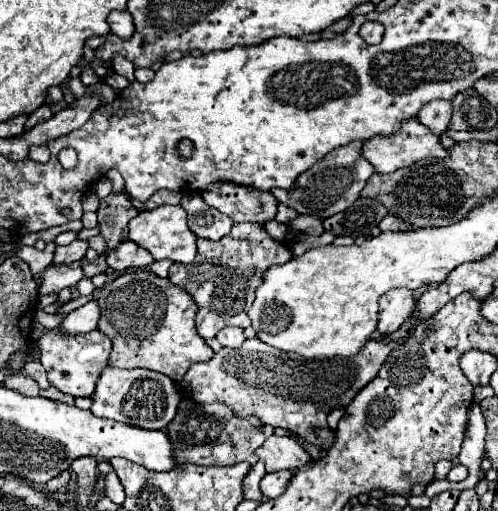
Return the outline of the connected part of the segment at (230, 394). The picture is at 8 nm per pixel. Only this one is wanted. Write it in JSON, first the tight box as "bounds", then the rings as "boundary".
{"bounds":[181,335,400,449],"boundary":[[[380,335],[376,339],[370,339],[354,357],[348,357],[348,359],[342,359],[342,357],[302,359],[294,353],[282,353],[282,351],[262,343],[256,337],[246,339],[242,343],[242,347],[238,347],[238,349],[222,347],[218,353],[214,353],[214,357],[210,361],[194,363],[188,369],[188,373],[184,375],[181,389],[186,397],[198,404],[222,403],[222,405],[228,405],[234,411],[234,415],[238,415],[238,417],[256,417],[256,419],[260,419],[262,425],[272,425],[272,427],[282,427],[282,429],[294,431],[294,433],[302,435],[304,439],[308,439],[310,443],[330,449],[334,443],[334,431],[328,427],[326,415],[336,407],[348,405],[360,393],[360,389],[364,389],[376,377],[378,369],[386,361],[390,349],[396,347],[396,343],[400,343],[400,341],[380,343],[378,339],[380,339]]]}

